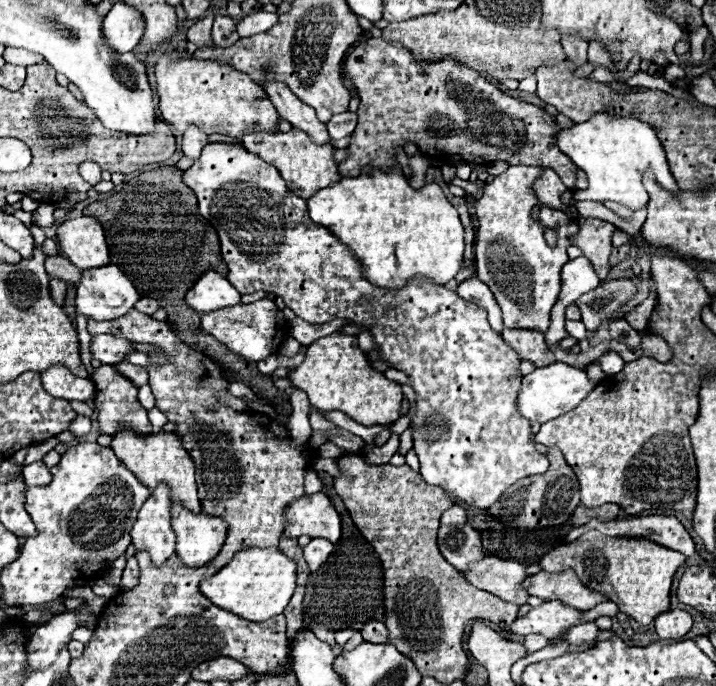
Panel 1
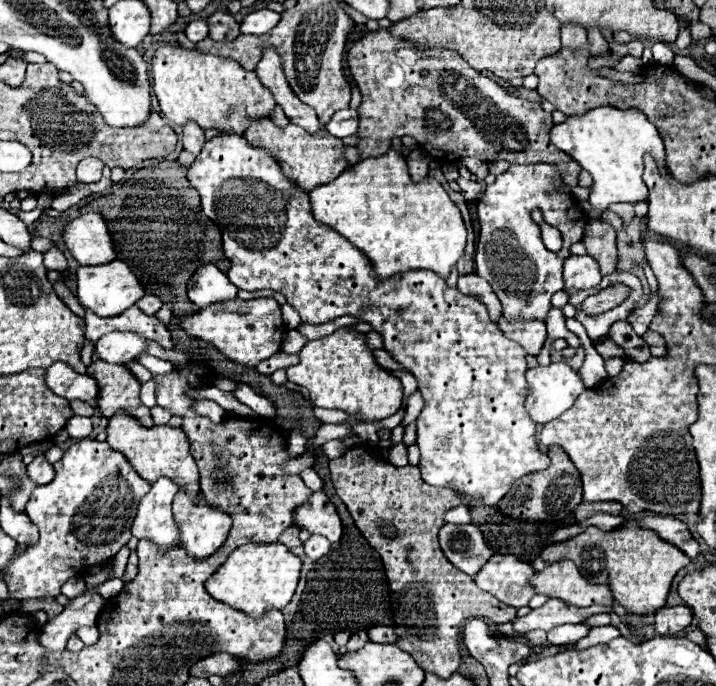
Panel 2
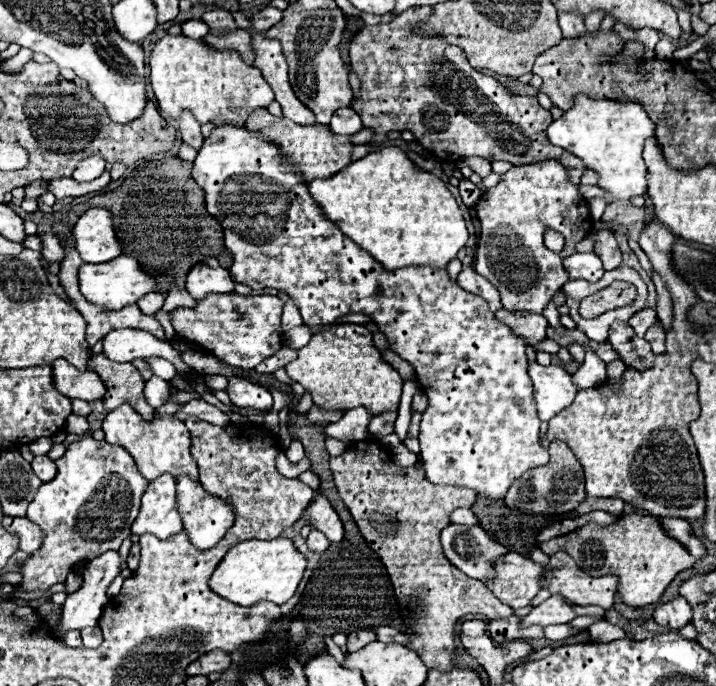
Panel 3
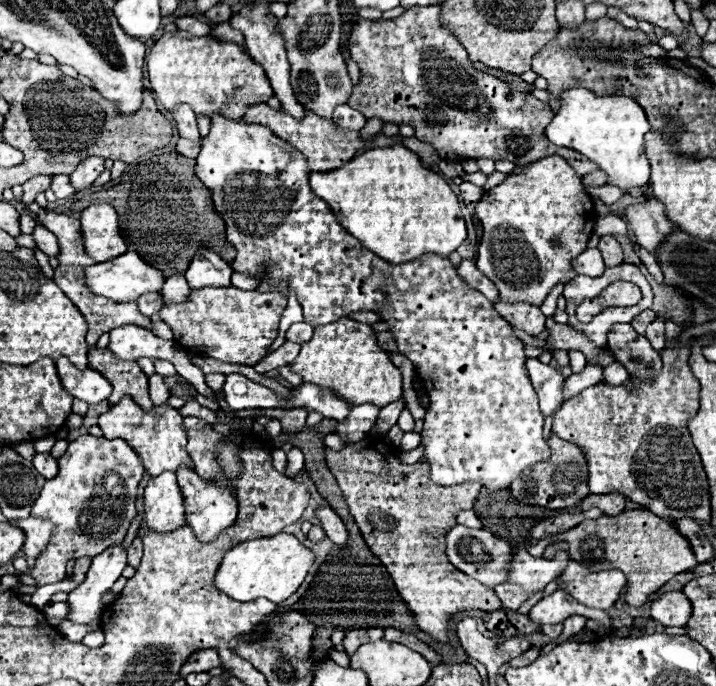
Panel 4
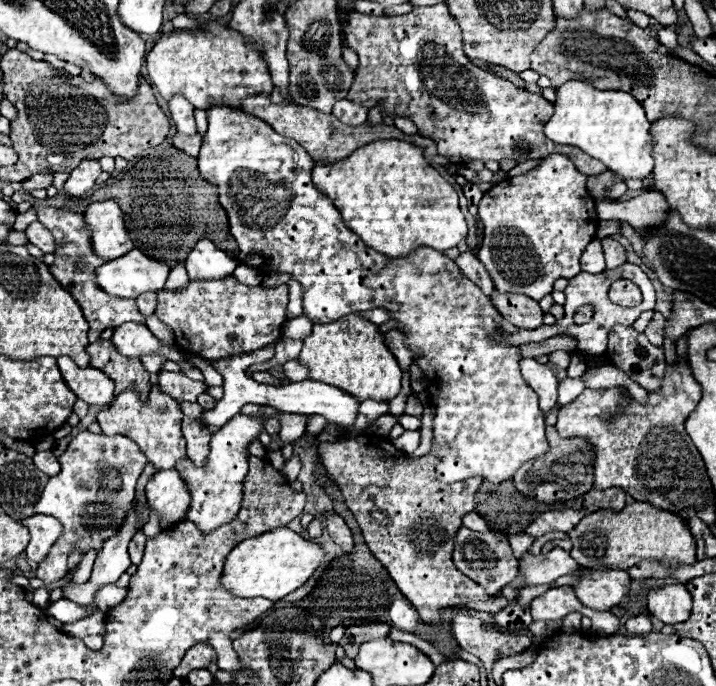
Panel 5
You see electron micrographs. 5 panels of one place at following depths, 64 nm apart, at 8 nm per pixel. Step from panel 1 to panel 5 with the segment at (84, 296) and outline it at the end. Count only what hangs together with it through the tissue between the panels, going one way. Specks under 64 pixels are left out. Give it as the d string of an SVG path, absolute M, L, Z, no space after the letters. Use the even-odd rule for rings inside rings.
M134 248L126 256L106 262L98 268L98 284L104 292L120 298L136 298L144 292L164 288L170 268Z

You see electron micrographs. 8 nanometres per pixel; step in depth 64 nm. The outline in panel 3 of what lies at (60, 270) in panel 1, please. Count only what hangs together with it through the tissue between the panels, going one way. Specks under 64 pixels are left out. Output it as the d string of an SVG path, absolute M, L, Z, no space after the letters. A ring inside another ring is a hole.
M38 234L40 240L42 240L42 256L48 260L48 262L58 262L62 260L64 256L64 250L60 246L60 240L54 236L54 234Z

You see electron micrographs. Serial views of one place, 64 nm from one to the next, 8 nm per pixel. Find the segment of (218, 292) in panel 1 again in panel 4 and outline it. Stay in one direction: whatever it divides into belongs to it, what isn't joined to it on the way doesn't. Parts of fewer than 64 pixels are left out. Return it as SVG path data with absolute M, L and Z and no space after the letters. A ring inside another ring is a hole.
M206 246L198 248L194 260L186 270L186 280L190 288L204 288L204 286L228 286L234 268L230 262L210 252Z

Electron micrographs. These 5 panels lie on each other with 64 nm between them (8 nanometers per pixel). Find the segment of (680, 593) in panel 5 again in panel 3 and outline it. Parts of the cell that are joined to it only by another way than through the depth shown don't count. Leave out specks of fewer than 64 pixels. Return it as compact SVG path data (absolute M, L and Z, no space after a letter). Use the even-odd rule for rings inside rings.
M676 596L674 600L662 602L662 604L658 604L654 608L654 620L662 628L678 630L678 628L684 628L686 624L690 624L692 608L690 608L690 604L682 596Z

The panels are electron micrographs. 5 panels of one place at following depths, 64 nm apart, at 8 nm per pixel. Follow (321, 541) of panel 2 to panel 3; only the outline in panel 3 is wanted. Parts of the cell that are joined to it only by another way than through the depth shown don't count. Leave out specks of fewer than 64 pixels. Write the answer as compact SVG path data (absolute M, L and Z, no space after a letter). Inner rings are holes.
M312 530L310 532L310 536L306 538L306 544L310 546L310 550L318 550L318 552L324 552L328 546L330 546L330 540L322 534L322 532L318 532L318 530Z

